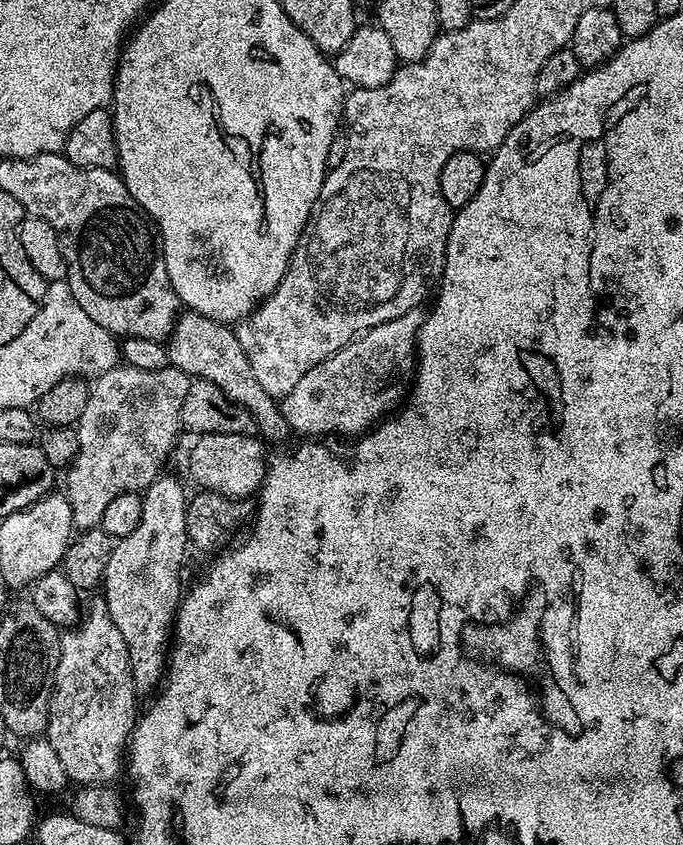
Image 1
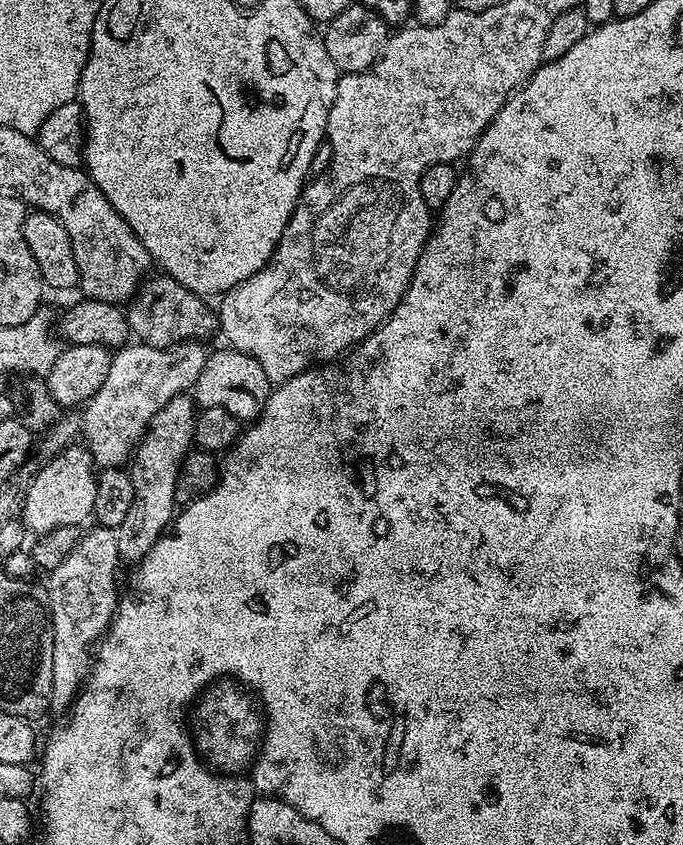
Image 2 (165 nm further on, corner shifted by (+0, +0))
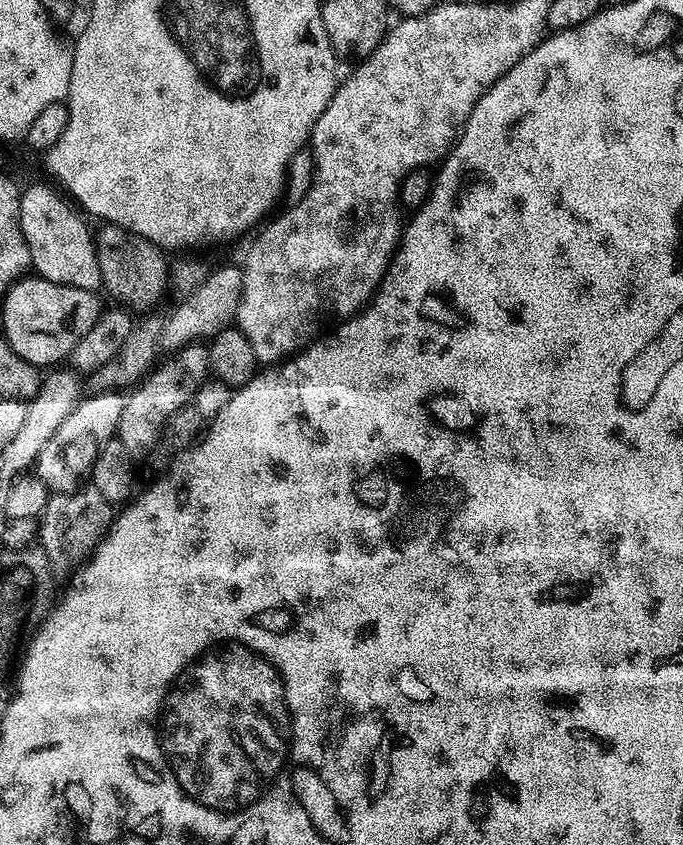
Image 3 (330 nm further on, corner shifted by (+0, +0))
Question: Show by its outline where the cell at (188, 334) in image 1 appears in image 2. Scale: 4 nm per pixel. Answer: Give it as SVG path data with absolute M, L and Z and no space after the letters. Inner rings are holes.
M153 275L147 281L146 288L156 292L156 297L149 304L143 304L140 298L136 298L127 305L126 315L132 327L132 336L139 343L155 348L172 348L176 344L183 344L185 340L207 341L207 336L218 328L218 316L213 309L212 312L208 309L209 301L196 292L186 290L186 286L182 286L182 282L173 276L159 275Z

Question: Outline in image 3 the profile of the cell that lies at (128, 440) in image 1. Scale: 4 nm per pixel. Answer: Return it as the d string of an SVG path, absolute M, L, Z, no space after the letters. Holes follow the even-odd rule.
M228 264L225 268L220 268L217 272L212 272L208 277L206 276L185 295L189 296L173 310L172 314L167 315L162 330L162 338L167 347L170 346L169 349L175 350L183 348L185 344L207 341L235 321L244 285L243 267L236 265L235 268L234 265Z

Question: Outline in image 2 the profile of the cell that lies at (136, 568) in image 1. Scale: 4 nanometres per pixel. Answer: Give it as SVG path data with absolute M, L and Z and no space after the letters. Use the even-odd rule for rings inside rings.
M191 395L175 396L154 414L144 439L136 445L130 457L130 475L134 482L134 506L130 514L114 531L121 561L139 562L169 531L178 505L175 488L184 459L194 448L198 405Z

